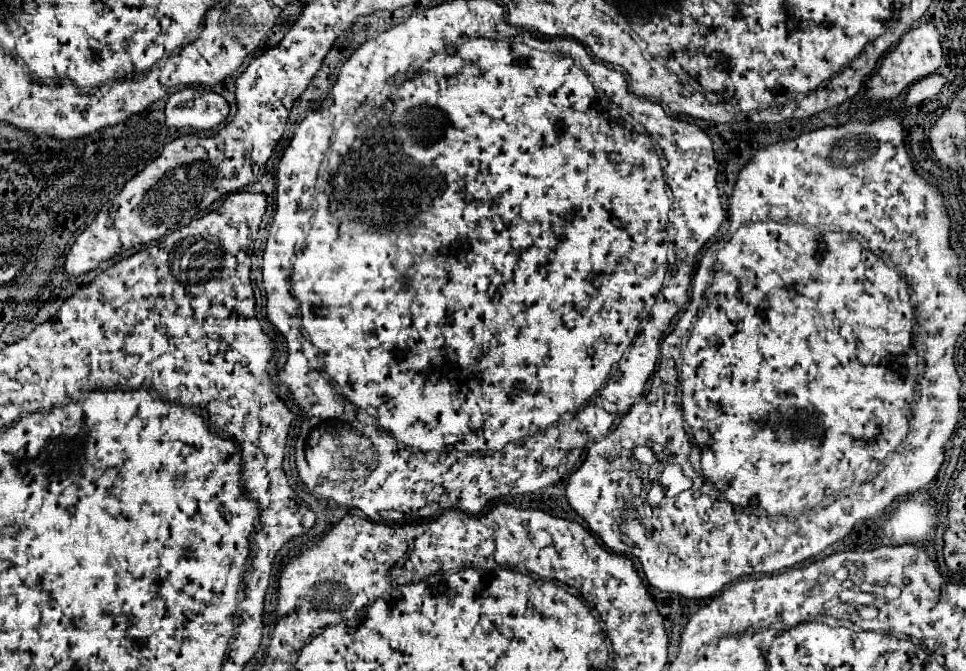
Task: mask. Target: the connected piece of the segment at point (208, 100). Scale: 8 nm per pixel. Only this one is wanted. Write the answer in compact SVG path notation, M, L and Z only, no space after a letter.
M198 86L198 88L184 88L180 92L174 92L166 102L164 114L166 114L166 126L168 128L176 128L176 130L190 128L196 132L206 132L206 130L220 126L228 116L228 110L230 110L228 102L220 94L212 92L210 88Z

